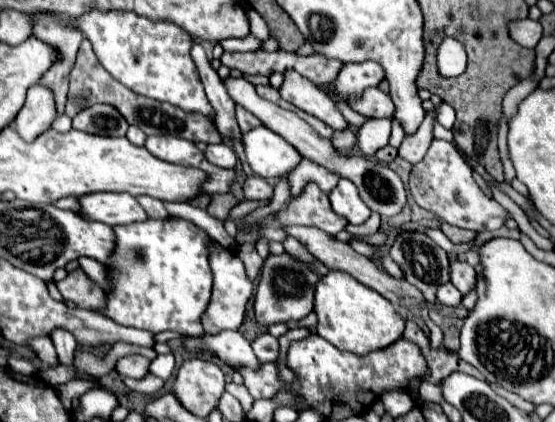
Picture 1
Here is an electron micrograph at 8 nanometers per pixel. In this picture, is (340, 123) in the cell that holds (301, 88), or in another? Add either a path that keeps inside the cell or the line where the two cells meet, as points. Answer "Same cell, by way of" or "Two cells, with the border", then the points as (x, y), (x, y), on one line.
Same cell, by way of (320, 102)

